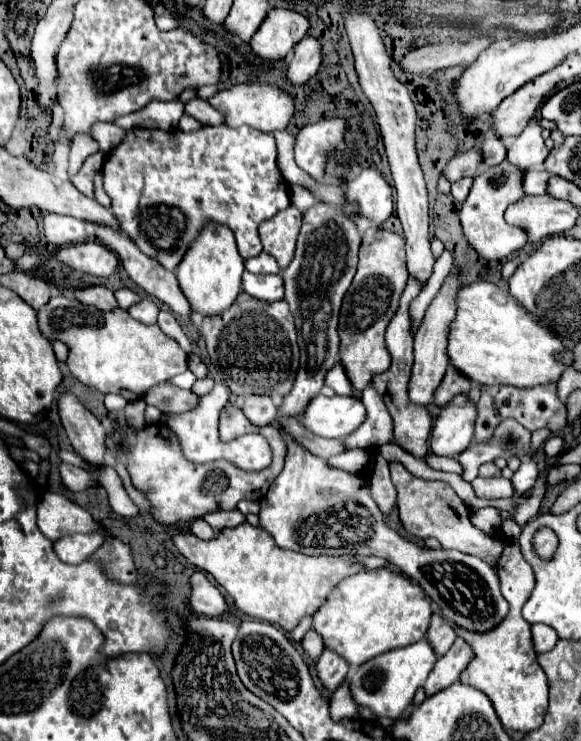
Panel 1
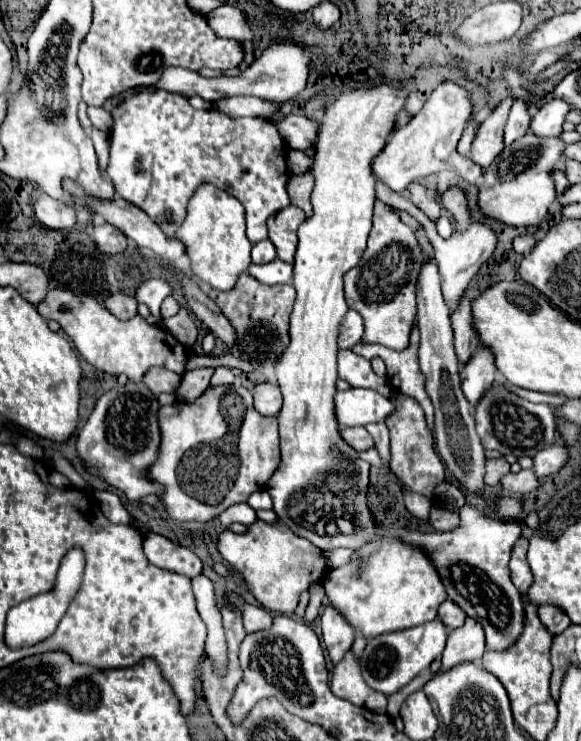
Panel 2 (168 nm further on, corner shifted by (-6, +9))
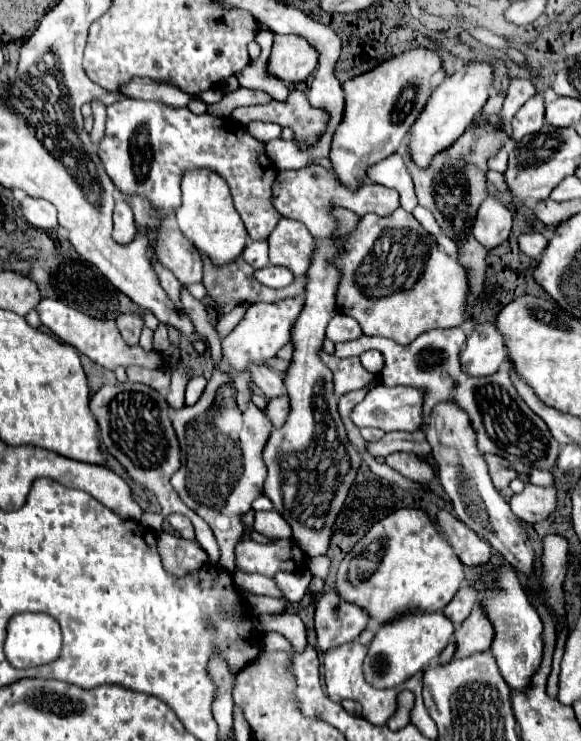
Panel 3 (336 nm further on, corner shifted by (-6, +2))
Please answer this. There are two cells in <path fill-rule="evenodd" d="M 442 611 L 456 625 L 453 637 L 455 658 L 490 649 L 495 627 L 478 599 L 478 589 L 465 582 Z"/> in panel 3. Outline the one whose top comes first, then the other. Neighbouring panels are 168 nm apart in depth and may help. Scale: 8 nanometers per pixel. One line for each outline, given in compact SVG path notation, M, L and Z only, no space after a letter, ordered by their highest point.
M466 582L459 588L451 602L442 610L454 625L459 625L473 610L475 602L478 602L478 589L469 586Z
M478 600L471 614L456 625L453 641L456 645L455 658L465 658L468 655L490 649L495 636L495 627L485 613L482 601Z

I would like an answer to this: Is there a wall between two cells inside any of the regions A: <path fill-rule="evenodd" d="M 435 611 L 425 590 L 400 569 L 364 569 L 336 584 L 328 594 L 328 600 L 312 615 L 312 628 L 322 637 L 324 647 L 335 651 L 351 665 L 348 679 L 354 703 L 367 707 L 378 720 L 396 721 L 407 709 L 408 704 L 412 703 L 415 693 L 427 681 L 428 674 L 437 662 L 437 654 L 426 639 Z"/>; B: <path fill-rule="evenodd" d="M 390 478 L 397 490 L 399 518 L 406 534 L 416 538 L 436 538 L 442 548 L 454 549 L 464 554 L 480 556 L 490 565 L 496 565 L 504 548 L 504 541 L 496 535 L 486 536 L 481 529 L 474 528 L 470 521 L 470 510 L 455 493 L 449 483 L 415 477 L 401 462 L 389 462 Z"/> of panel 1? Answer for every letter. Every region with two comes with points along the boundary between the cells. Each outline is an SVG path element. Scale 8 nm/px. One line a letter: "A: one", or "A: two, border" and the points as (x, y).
A: two, border (425, 638), (423, 637), (415, 642), (384, 651), (352, 668)
B: one

